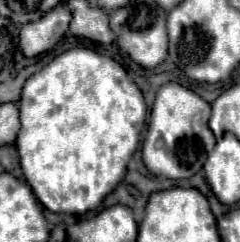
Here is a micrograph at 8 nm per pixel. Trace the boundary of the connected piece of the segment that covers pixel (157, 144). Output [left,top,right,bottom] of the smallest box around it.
[142,83,216,179]

